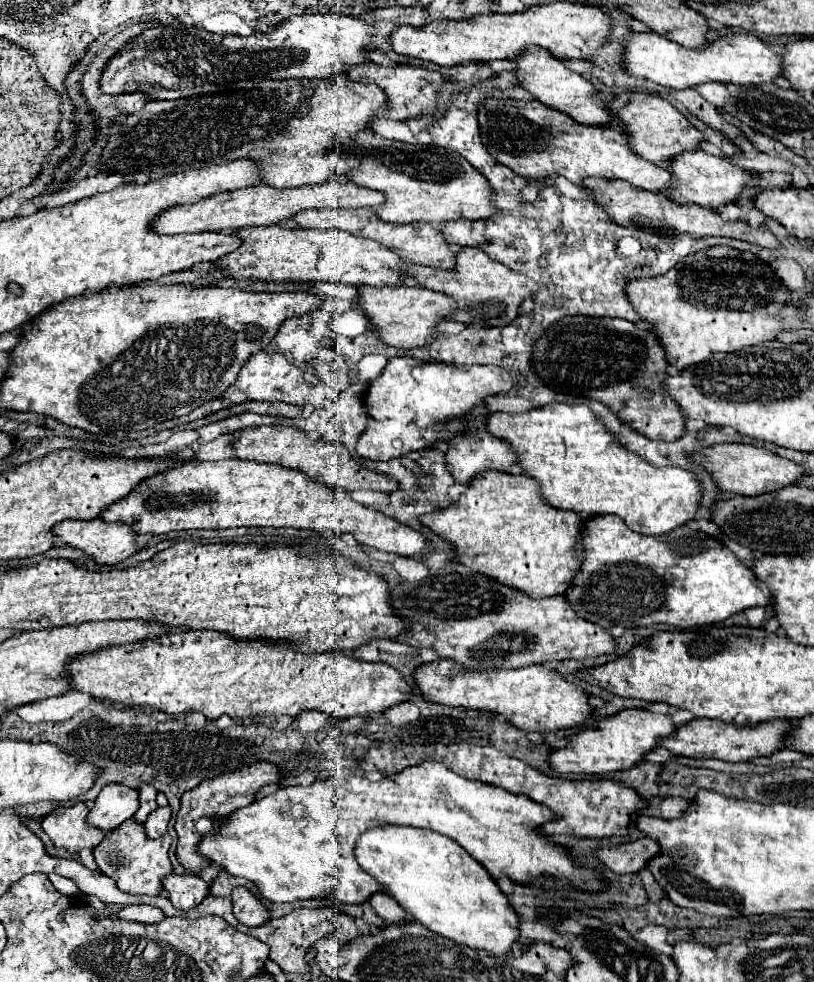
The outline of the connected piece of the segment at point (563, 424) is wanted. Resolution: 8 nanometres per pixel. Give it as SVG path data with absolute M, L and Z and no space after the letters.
M545 404L531 412L509 414L509 412L493 412L487 418L487 428L493 436L505 438L513 444L519 464L523 472L537 478L541 484L543 498L561 510L575 510L583 516L599 516L599 514L617 514L623 522L639 534L667 534L691 520L697 518L703 500L703 484L691 470L683 470L679 466L655 468L645 458L639 458L631 450L627 450L617 436L605 426L605 422L585 404Z

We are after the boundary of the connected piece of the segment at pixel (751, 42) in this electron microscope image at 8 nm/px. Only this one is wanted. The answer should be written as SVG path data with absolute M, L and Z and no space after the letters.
M635 32L625 42L625 70L667 88L693 88L705 82L725 84L775 84L783 78L783 56L753 34L725 34L703 50L683 48L655 32Z

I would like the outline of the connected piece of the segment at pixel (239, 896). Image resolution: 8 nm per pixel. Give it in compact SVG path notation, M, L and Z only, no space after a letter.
M241 886L235 888L231 892L231 902L233 902L233 914L241 924L261 926L269 920L269 910L247 888L241 888Z

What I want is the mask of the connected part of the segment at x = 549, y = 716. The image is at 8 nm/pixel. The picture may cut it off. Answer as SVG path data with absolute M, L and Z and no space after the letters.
M451 658L423 664L415 670L415 680L429 702L463 706L471 710L491 710L503 714L511 724L527 732L551 732L561 728L575 728L593 716L589 694L575 682L565 680L559 672L543 664L529 664L509 670L483 670L469 672Z

